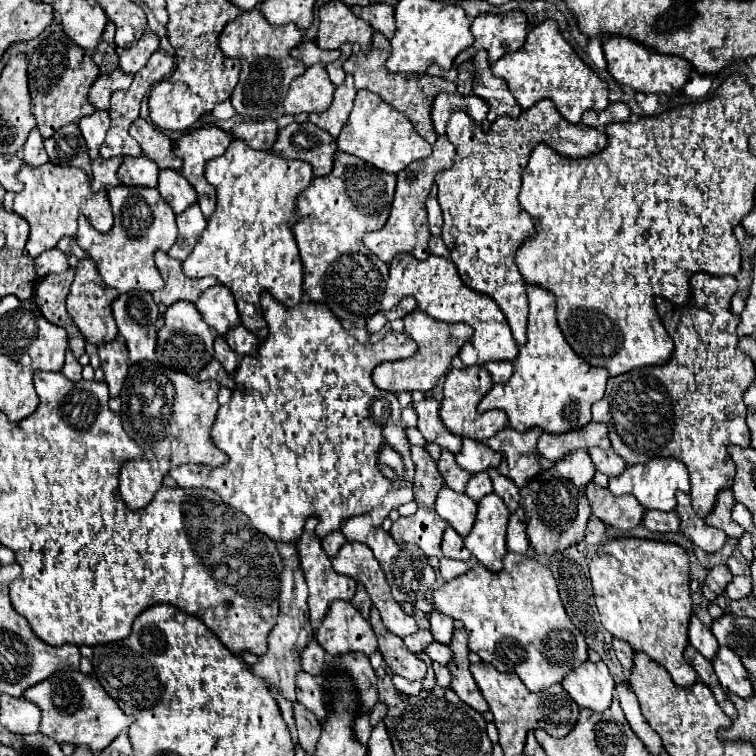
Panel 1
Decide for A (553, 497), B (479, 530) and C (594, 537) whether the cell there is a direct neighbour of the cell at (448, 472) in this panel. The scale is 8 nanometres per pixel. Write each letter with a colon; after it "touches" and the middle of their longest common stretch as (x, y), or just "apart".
A: apart
B: apart
C: apart

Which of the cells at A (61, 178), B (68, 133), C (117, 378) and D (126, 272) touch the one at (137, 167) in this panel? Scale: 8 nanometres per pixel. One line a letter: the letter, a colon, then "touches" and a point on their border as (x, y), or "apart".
A: apart
B: apart
C: apart
D: touches (138, 185)

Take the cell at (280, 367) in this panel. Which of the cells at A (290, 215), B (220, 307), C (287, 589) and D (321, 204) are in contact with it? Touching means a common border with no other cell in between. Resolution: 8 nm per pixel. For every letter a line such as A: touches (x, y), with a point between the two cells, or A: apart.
A: touches (277, 301)
B: apart
C: touches (285, 541)
D: touches (329, 309)

